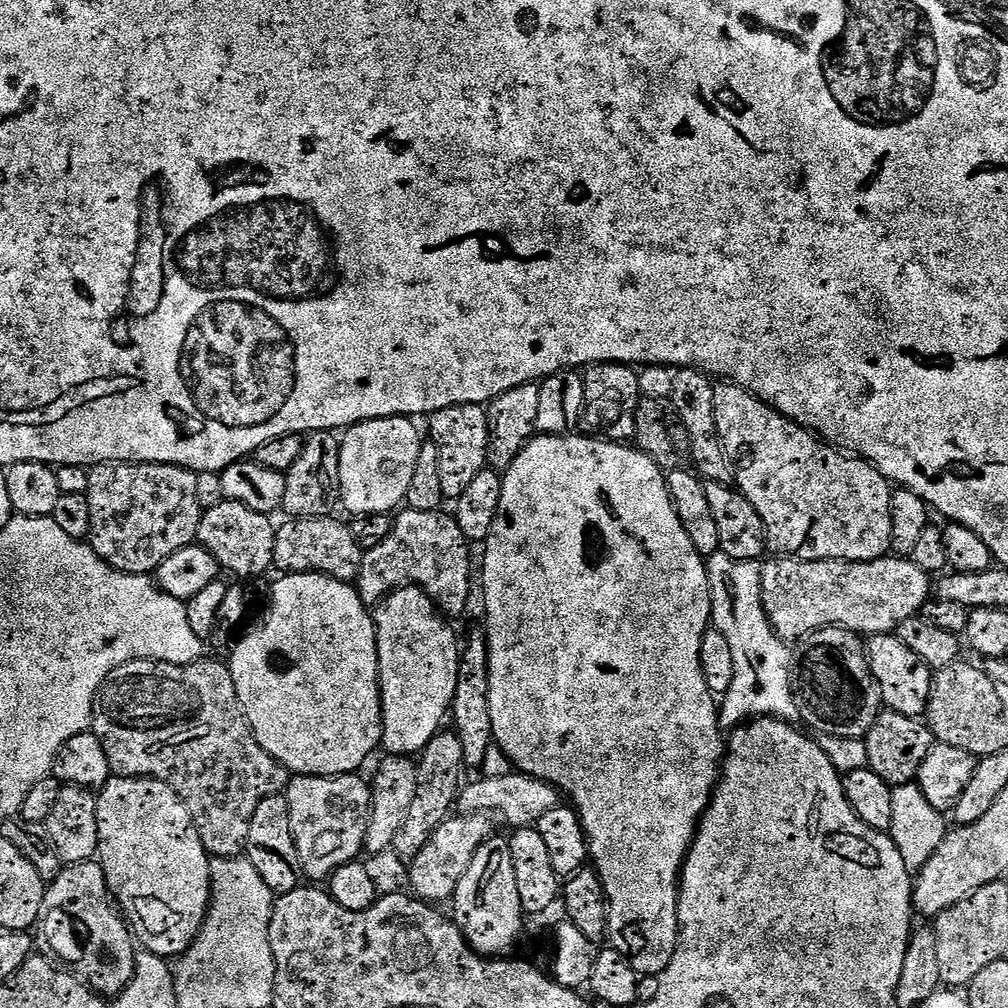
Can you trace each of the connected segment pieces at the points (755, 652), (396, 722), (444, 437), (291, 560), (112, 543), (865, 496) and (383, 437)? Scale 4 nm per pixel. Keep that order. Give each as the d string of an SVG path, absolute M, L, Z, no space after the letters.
M719 551L707 557L708 589L712 603L711 627L723 634L734 657L734 682L718 704L720 727L735 730L761 716L796 722L800 720L792 693L792 648L770 626L762 602L761 561L730 558Z
M417 586L399 588L389 593L375 606L374 619L380 663L380 711L384 713L382 748L385 753L394 756L411 757L424 751L436 733L441 731L443 724L440 723L449 715L458 682L461 645L452 644L448 637L449 621L434 610L433 597Z
M459 404L443 408L431 413L427 421L430 431L430 439L434 446L438 446L438 479L442 482L442 494L445 501L457 502L462 498L462 494L470 487L470 482L478 477L480 471L486 468L488 462L488 439L490 430L488 429L488 413L479 404Z
M313 516L311 518L292 518L289 524L280 524L276 529L274 542L273 565L281 573L321 572L324 576L332 576L336 580L352 582L357 579L364 552L356 533L337 518Z
M117 462L114 464L94 464L91 465L88 477L90 486L87 490L87 497L90 510L90 528L88 530L87 543L91 544L94 551L98 554L100 560L104 560L115 570L115 572L125 572L128 576L146 576L155 573L157 568L170 558L170 554L178 554L178 550L188 548L196 543L198 526L202 509L198 506L198 475L188 471L187 468L177 468L175 464L162 464L159 466L149 466L146 464L134 464L131 462Z
M731 382L716 384L714 390L714 422L718 426L718 438L722 442L724 453L728 455L728 461L732 463L735 487L758 510L758 514L768 531L769 549L777 557L795 558L797 560L849 560L850 563L857 564L858 562L880 560L882 557L889 555L891 549L890 498L894 488L873 464L869 464L866 460L853 458L851 455L837 450L833 445L817 438L807 428L786 419L781 412L771 408L769 404L762 402L745 388L739 388L737 384Z
M387 416L381 420L364 420L360 424L353 424L343 433L340 442L340 503L343 511L363 518L391 513L391 508L399 509L405 503L422 443L422 435L412 424L415 423L406 416Z

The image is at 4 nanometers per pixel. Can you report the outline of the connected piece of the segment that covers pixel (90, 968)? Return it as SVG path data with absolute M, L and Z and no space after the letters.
M88 860L85 864L70 864L61 867L58 878L47 885L40 914L38 929L40 928L40 936L48 947L46 952L49 957L67 966L92 991L99 992L105 998L115 998L122 990L126 990L136 969L138 948L125 917L118 911L114 897L108 890L106 874L101 864L96 860Z

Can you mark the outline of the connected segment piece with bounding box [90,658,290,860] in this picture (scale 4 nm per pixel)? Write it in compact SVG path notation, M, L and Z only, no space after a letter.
M201 658L192 664L167 664L161 660L131 660L122 666L118 666L104 679L104 685L96 691L96 701L92 703L90 728L102 742L102 750L106 750L106 758L110 762L110 770L113 776L139 776L150 780L161 780L163 784L173 788L178 794L178 798L186 806L186 810L198 830L202 846L208 852L209 857L217 860L235 860L245 855L254 810L258 810L258 806L262 806L262 802L266 802L266 798L279 796L287 789L290 773L283 764L279 764L261 746L258 738L253 734L252 728L248 725L248 720L244 717L244 711L240 708L238 702L238 690L234 686L231 667L225 661L223 664L220 660L208 659Z

